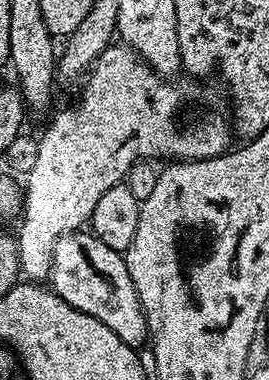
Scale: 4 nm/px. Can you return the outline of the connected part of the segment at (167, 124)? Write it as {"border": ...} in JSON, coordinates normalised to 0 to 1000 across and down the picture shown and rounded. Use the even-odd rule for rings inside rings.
{"border":[[[420,111],[405,116],[401,129],[379,139],[357,166],[342,171],[323,192],[320,208],[309,213],[312,234],[297,242],[297,255],[271,268],[257,284],[238,284],[193,318],[178,326],[178,339],[149,358],[149,382],[134,389],[134,413],[119,421],[119,445],[104,453],[104,495],[82,505],[82,576],[71,582],[74,616],[63,624],[67,679],[74,682],[74,713],[86,734],[104,742],[164,742],[190,729],[193,682],[201,679],[201,647],[216,637],[216,626],[230,626],[264,611],[294,611],[338,582],[349,563],[349,542],[364,542],[379,511],[394,511],[394,500],[424,500],[424,489],[465,482],[476,450],[487,447],[491,432],[506,432],[517,421],[550,421],[569,411],[580,421],[610,421],[595,426],[651,426],[658,421],[762,421],[766,416],[796,416],[799,411],[829,411],[851,397],[855,382],[870,368],[870,339],[855,313],[855,274],[829,250],[814,253],[788,232],[770,232],[770,218],[747,216],[729,205],[613,205],[595,200],[572,182],[558,176],[506,139],[506,134],[457,111]]]}

